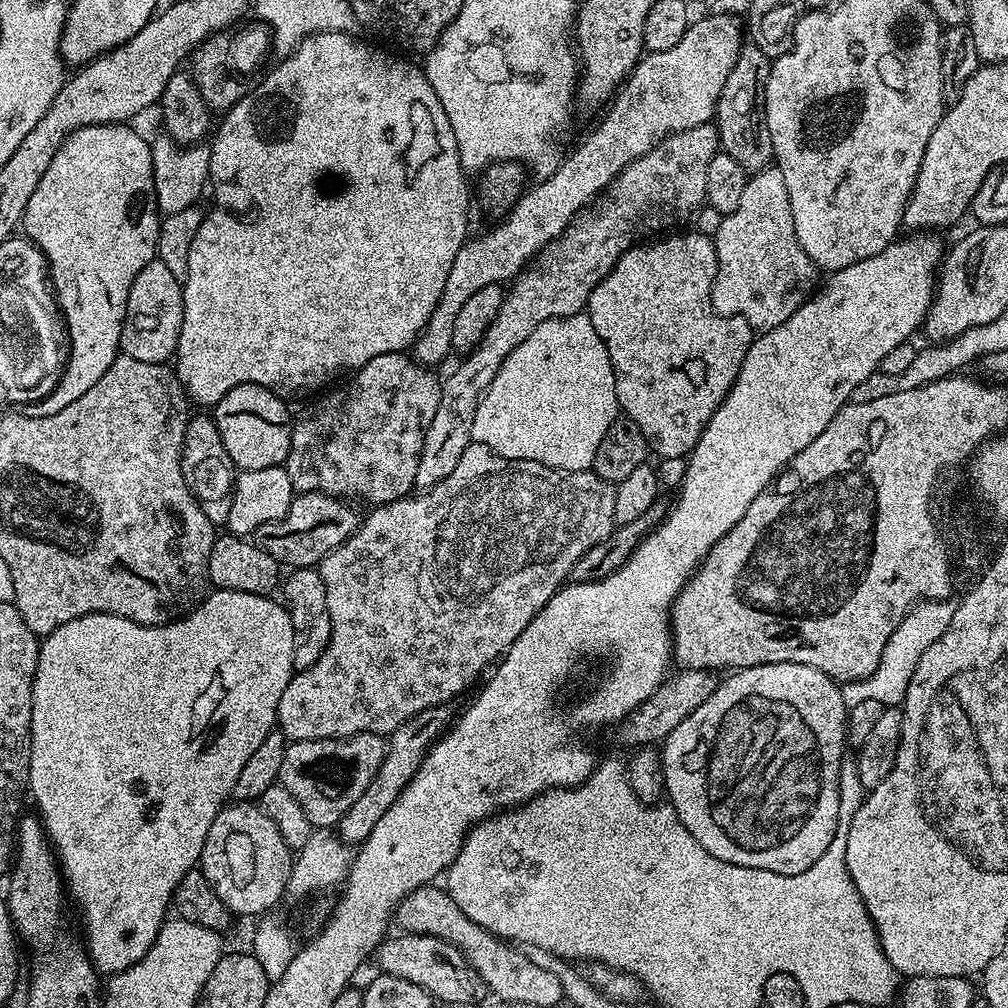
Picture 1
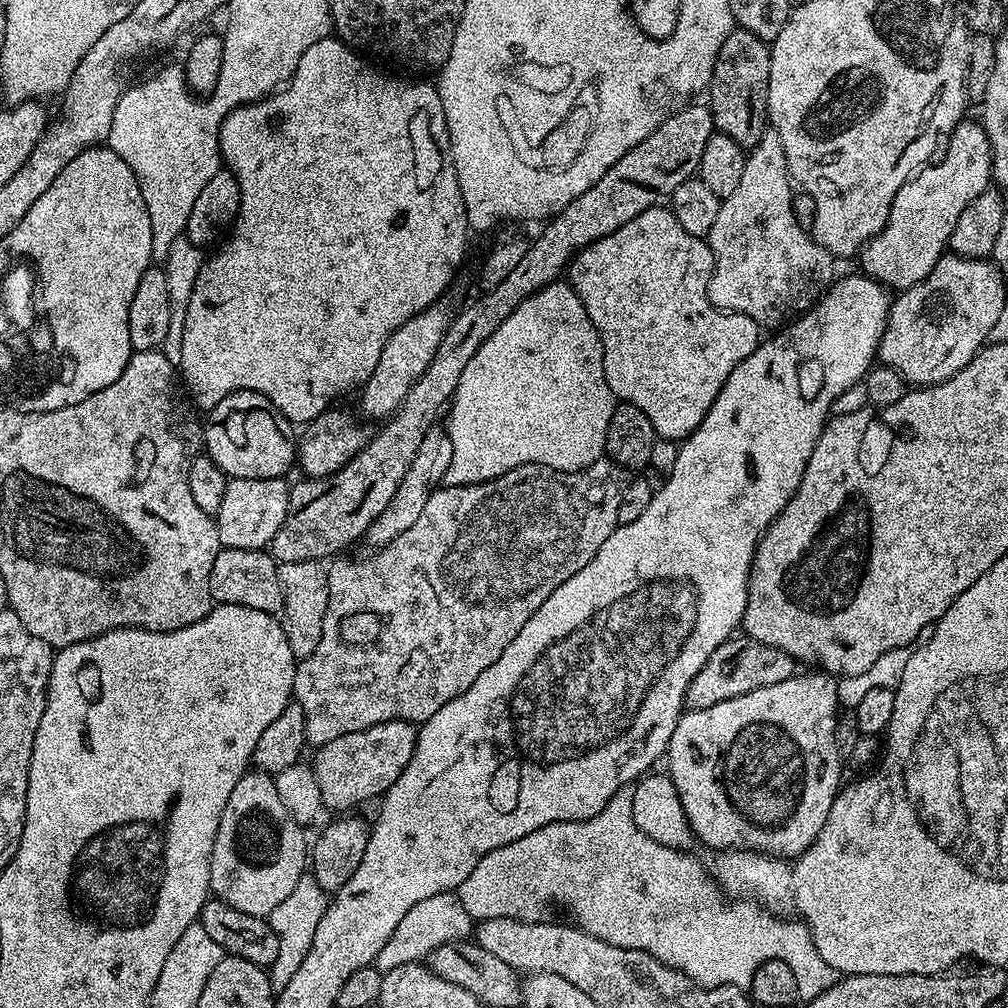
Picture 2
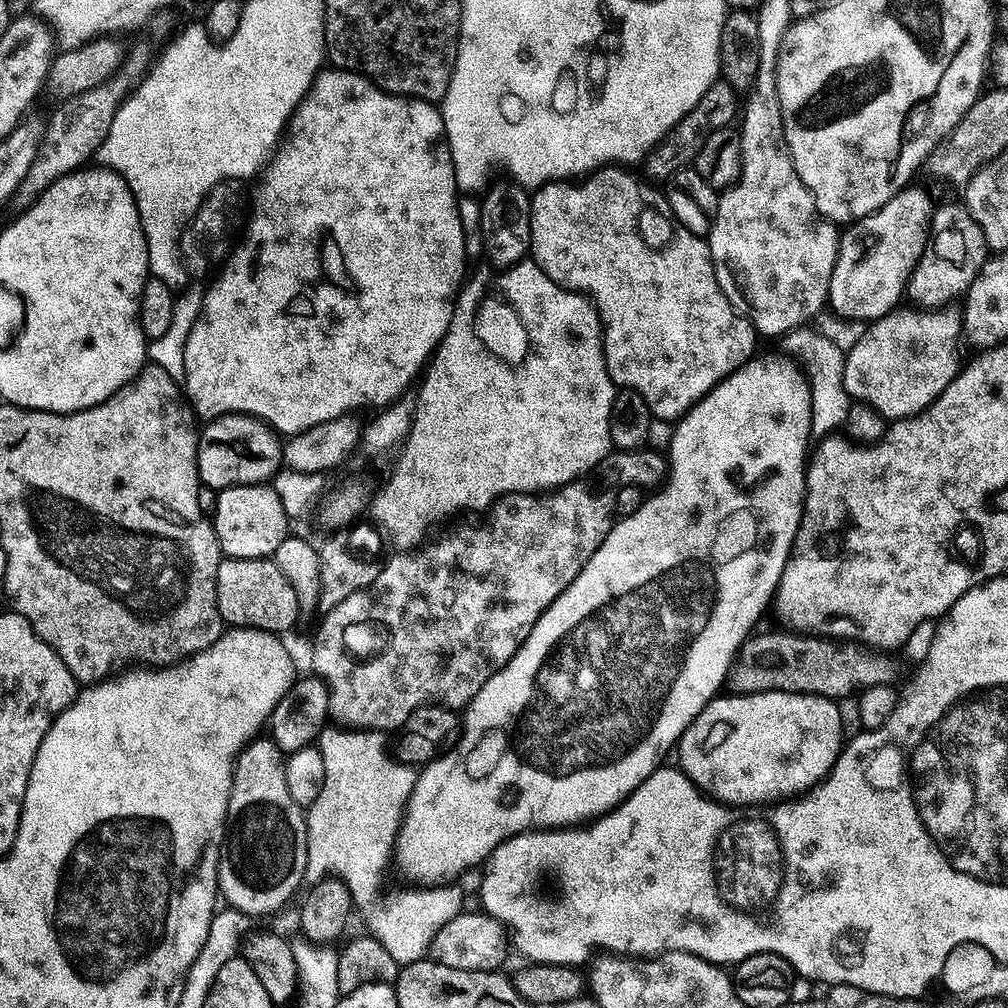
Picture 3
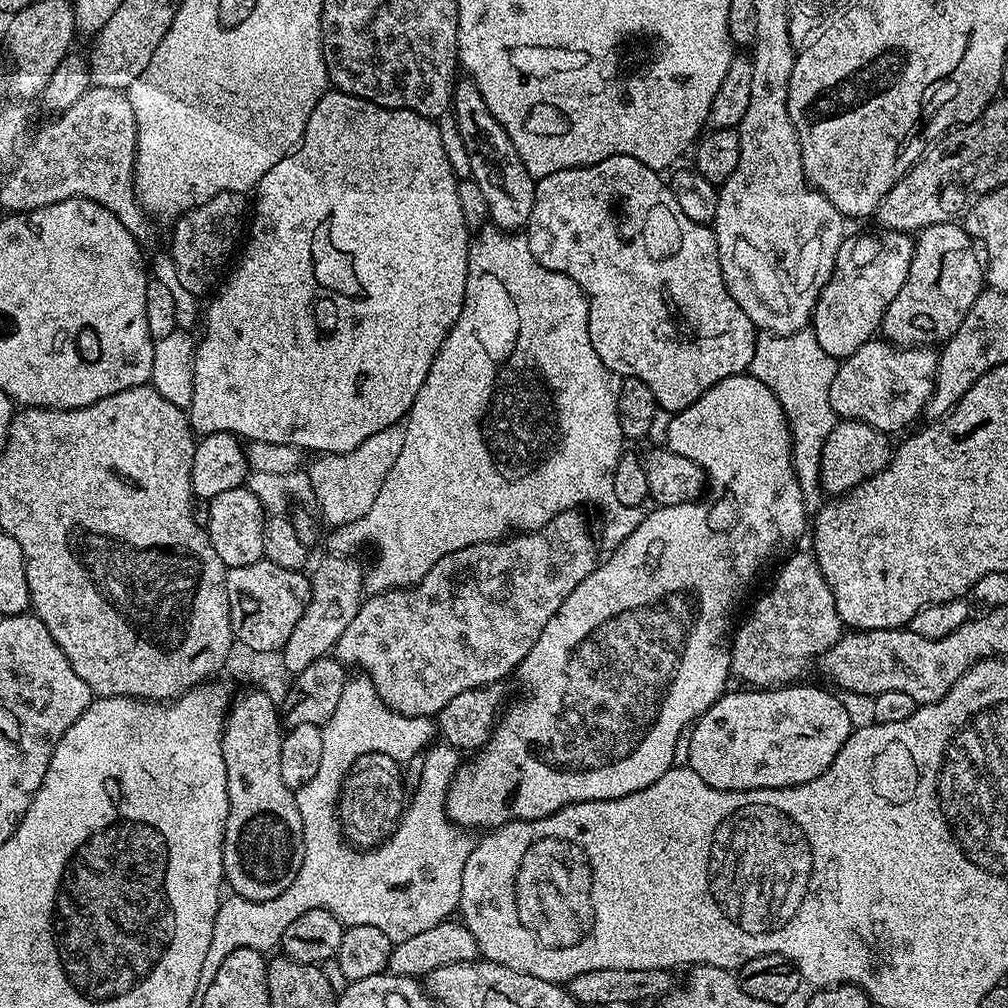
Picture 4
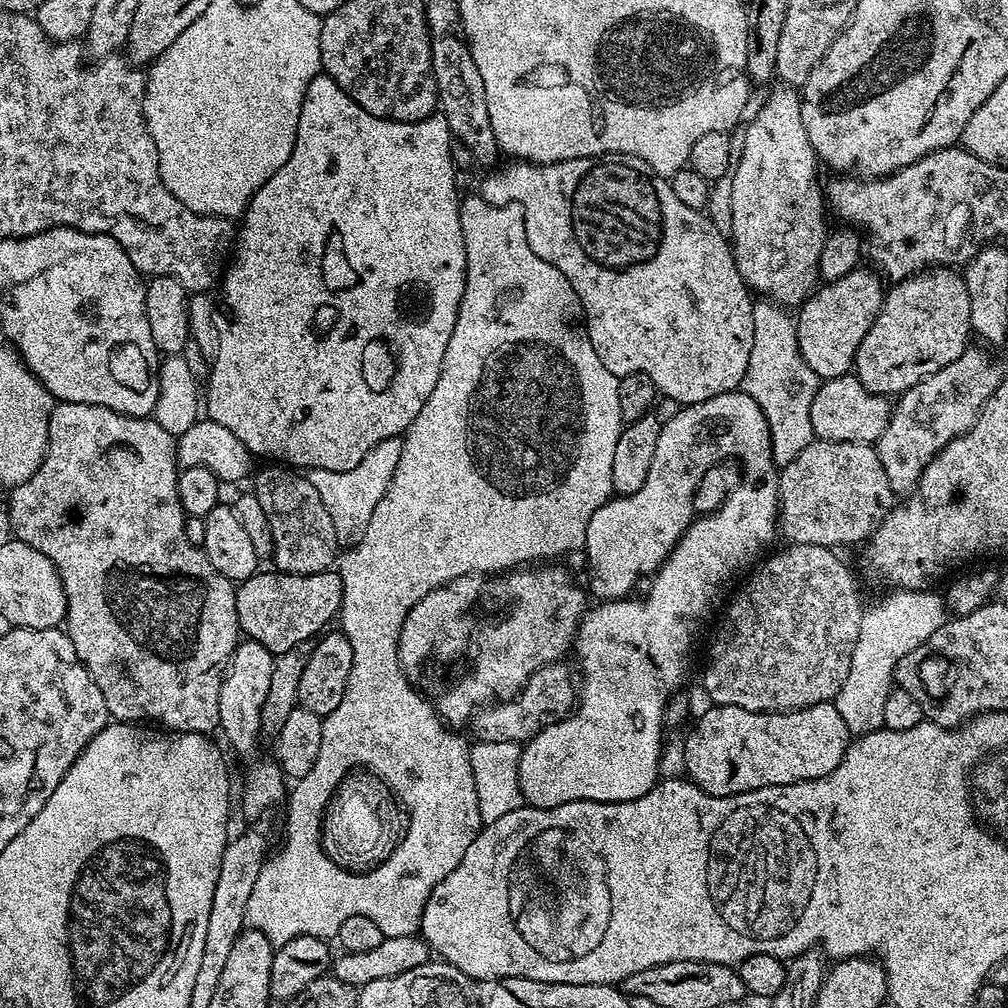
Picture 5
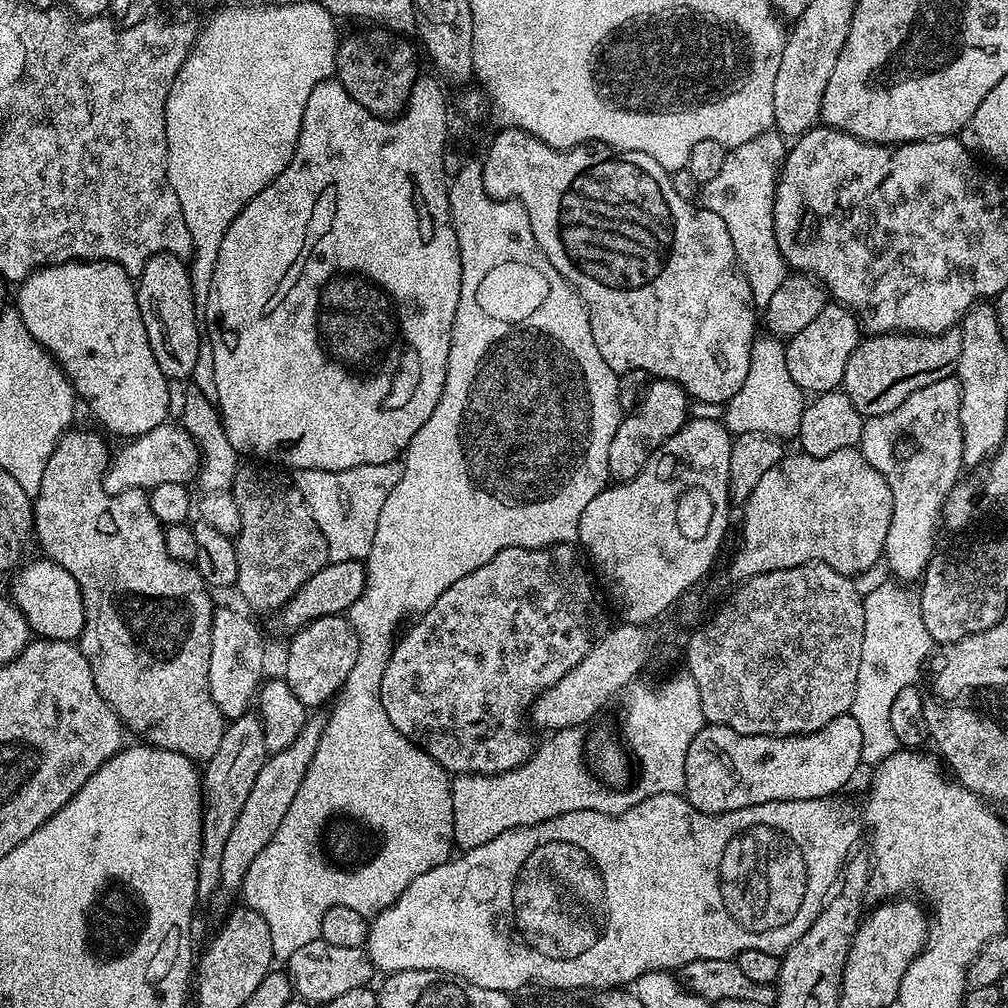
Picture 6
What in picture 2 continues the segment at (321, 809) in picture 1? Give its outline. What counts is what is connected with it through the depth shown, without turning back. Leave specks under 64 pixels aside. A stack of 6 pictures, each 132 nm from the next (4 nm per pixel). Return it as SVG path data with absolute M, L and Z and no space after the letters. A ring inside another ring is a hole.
M391 720L354 734L342 734L342 738L334 738L334 742L319 745L310 763L314 778L318 778L318 790L322 790L325 809L356 810L367 800L383 797L410 762L416 749L417 731L417 725L411 720Z

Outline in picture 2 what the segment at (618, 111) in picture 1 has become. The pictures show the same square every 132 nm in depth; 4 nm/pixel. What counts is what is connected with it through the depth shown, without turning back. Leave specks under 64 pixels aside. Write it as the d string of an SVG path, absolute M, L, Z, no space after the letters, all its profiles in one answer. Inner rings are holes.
M437 302L398 326L394 334L390 334L386 346L382 346L378 366L374 366L374 374L359 393L360 408L366 415L376 420L382 416L391 417L395 413L406 394L410 394L414 384L422 378L422 374L426 374L426 368L434 362L438 346L442 338L446 338L449 323L450 313L448 314L447 306L444 302Z

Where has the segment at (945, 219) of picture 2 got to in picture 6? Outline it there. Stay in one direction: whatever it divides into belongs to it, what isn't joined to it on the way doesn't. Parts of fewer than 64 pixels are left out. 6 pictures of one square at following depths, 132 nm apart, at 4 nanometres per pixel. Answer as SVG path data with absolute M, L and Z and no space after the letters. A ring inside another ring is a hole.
M835 302L825 304L814 322L809 322L787 341L786 366L790 369L790 378L808 394L837 391L844 382L846 362L850 362L850 354L854 354L861 339L860 322L852 309Z

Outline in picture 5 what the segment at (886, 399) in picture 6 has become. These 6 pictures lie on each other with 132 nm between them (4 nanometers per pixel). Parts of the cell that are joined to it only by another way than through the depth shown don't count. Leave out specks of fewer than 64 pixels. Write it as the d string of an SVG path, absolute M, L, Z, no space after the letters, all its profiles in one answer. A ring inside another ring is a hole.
M936 266L931 270L921 270L914 276L907 276L904 280L893 283L891 287L887 289L884 305L880 307L874 326L870 326L866 338L862 338L862 346L858 346L854 361L854 375L860 379L862 386L866 386L866 390L874 395L885 398L905 392L930 374L938 374L942 366L950 366L954 358L969 351L968 336L973 335L970 294L959 271L948 266Z

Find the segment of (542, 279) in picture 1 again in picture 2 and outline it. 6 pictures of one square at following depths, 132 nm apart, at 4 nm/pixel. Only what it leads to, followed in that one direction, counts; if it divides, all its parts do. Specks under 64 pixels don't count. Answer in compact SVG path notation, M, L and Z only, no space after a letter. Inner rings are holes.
M440 426L432 427L426 438L422 438L422 446L418 446L418 454L414 462L410 462L410 470L406 470L406 478L402 478L394 498L390 498L390 506L386 506L386 510L382 510L378 518L374 518L374 522L367 530L366 540L372 543L373 549L385 548L390 542L394 542L394 538L410 530L410 526L414 526L418 518L422 518L422 510L426 510L426 502L430 502L433 492L441 487L451 461L452 443L445 429Z

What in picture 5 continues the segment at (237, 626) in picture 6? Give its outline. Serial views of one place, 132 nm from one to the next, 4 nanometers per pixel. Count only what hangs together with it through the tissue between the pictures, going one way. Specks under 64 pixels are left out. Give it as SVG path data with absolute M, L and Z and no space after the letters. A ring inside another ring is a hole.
M245 639L236 645L228 665L224 667L224 677L218 694L218 714L220 715L219 731L240 752L248 752L262 736L260 719L262 706L269 693L273 653L267 652L262 645Z

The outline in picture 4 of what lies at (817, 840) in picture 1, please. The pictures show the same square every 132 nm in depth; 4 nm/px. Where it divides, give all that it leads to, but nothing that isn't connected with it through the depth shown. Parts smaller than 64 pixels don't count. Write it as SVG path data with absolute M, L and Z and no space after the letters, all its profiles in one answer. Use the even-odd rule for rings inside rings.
M797 682L791 686L783 688L769 688L767 690L744 690L748 692L732 692L720 697L704 711L703 714L691 725L688 740L688 760L687 767L694 770L694 774L698 774L698 778L702 778L702 782L706 782L706 786L717 788L718 790L726 790L727 792L745 792L746 790L758 790L759 788L793 788L802 782L810 782L814 778L818 778L818 774L822 774L834 762L834 758L838 754L838 750L842 750L842 746L848 741L849 736L854 731L854 723L852 724L852 716L848 713L848 708L835 696L835 691L824 688L811 688L805 682Z

